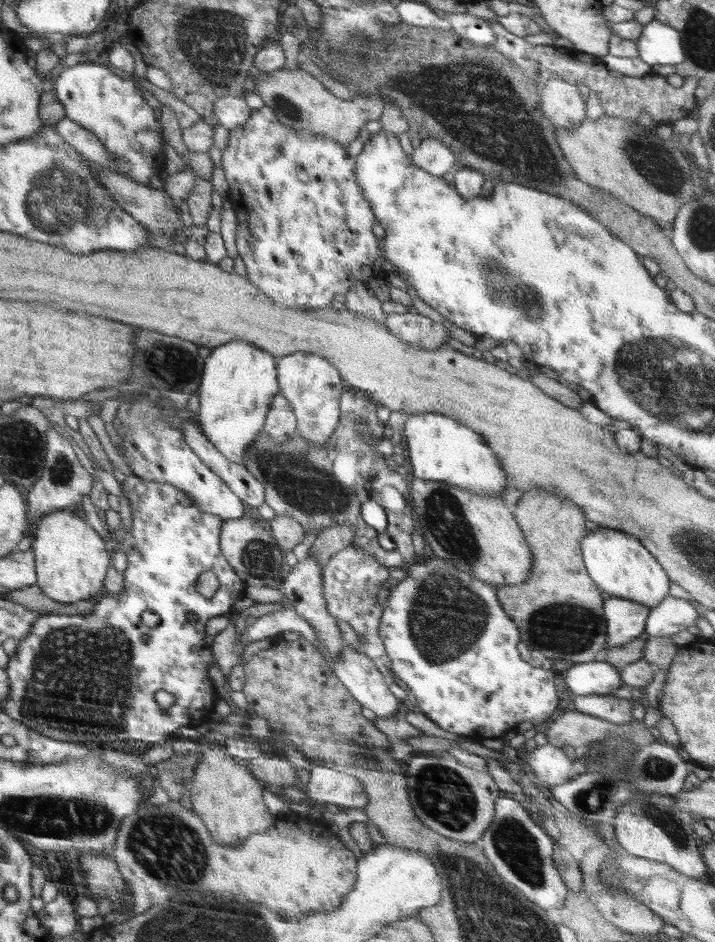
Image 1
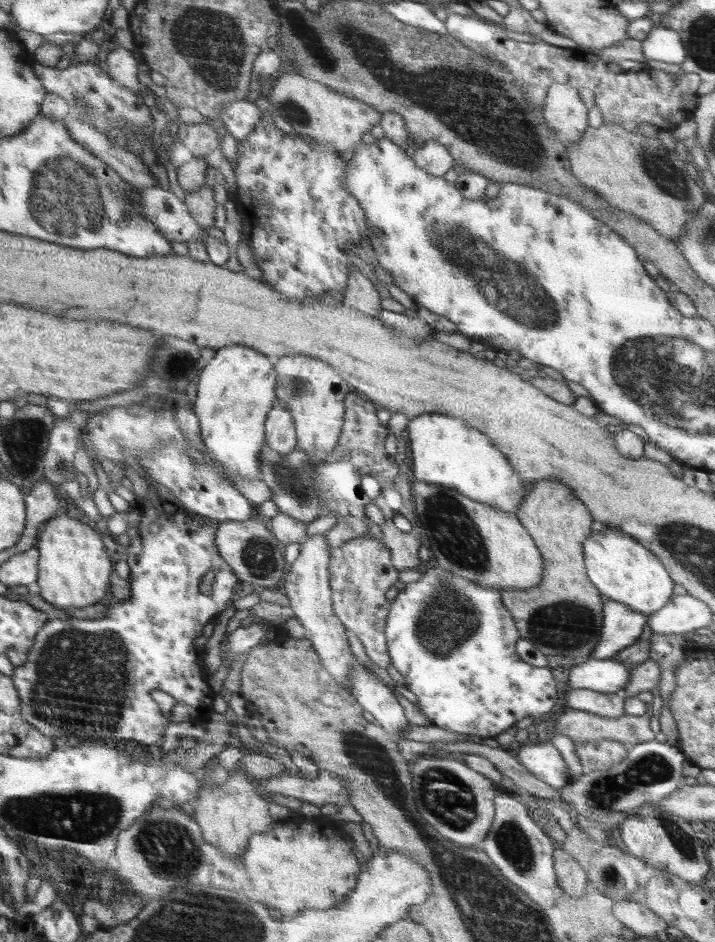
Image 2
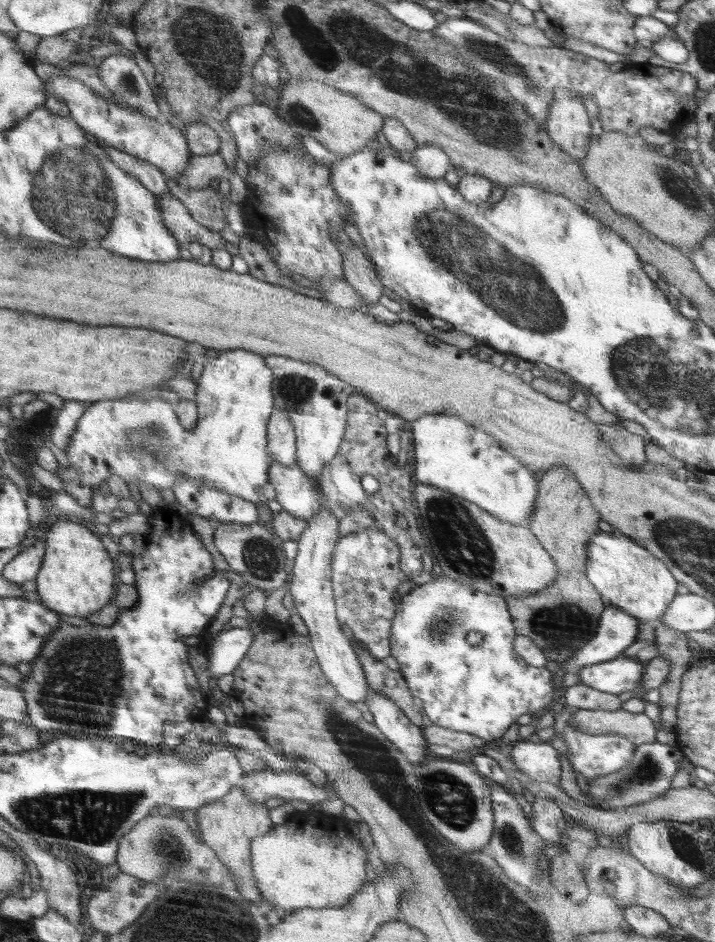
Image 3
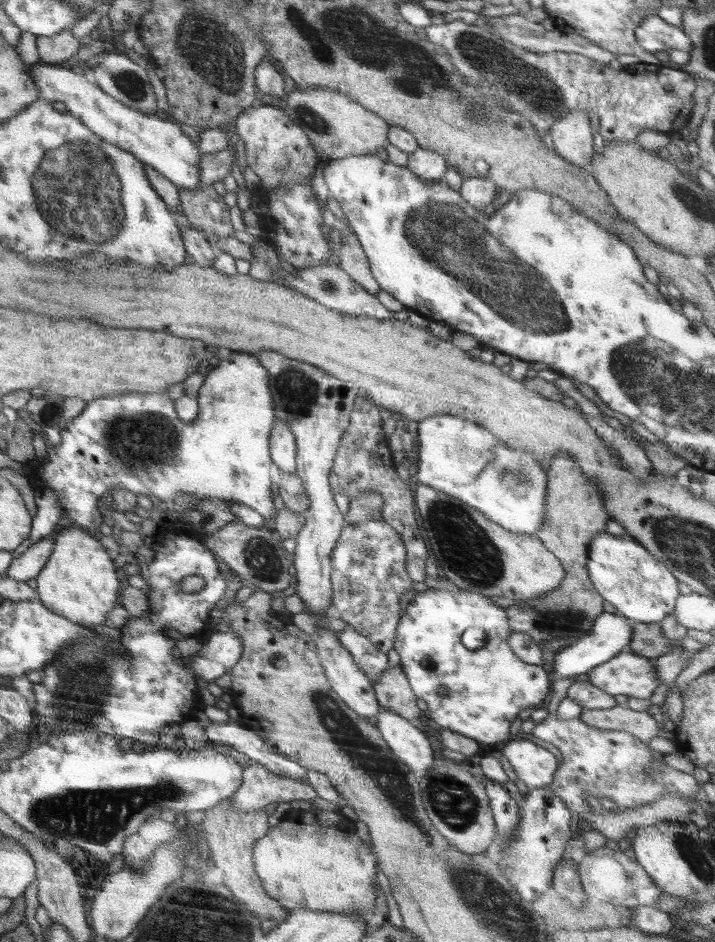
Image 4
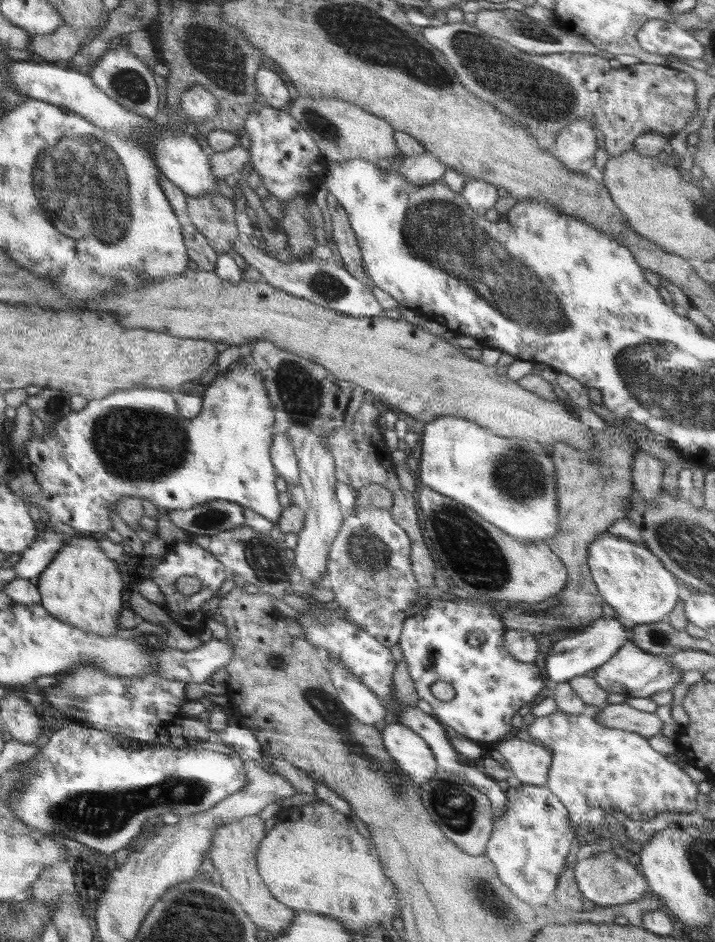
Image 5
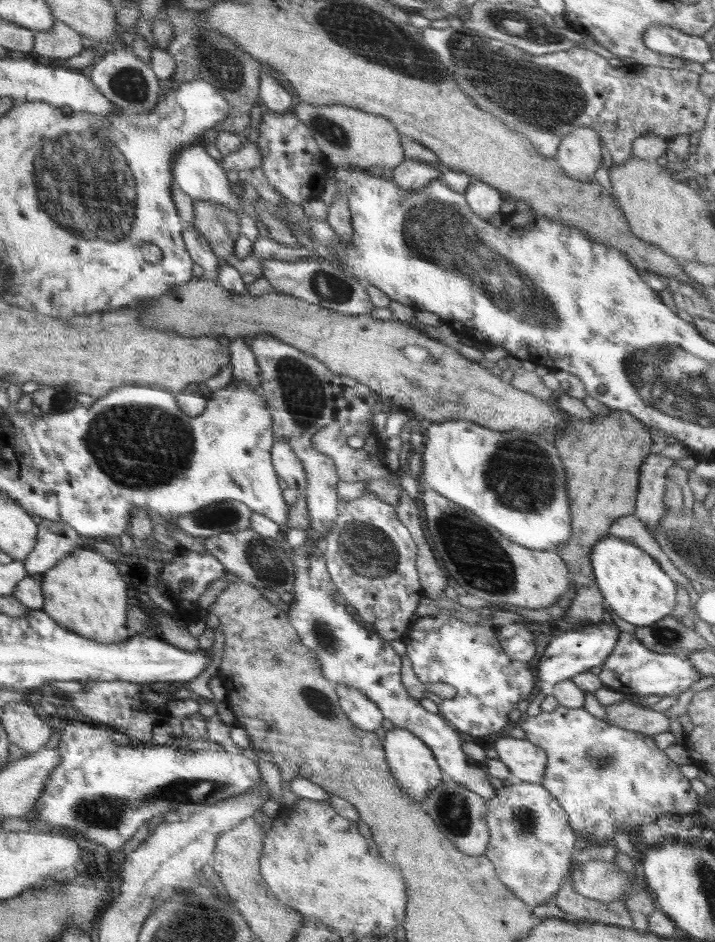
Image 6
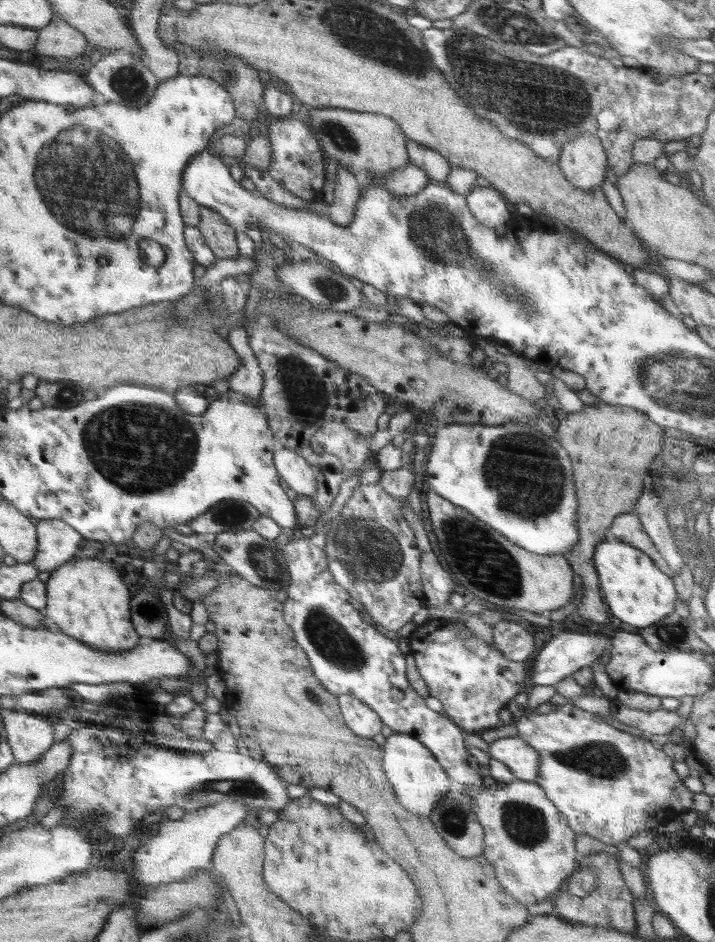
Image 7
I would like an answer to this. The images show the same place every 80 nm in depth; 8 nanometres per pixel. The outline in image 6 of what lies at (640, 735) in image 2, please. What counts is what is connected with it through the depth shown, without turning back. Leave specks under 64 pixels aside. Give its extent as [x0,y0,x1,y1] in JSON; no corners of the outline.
[605,700,670,735]

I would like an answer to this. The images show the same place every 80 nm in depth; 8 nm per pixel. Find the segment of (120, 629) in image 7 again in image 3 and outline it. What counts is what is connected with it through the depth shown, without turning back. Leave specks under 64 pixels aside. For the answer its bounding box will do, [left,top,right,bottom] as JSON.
[35,519,114,617]

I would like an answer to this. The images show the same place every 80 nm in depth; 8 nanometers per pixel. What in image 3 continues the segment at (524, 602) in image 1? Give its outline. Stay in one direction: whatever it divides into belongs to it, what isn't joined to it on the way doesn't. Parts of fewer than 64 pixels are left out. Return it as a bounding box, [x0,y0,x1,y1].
[505,465,605,650]

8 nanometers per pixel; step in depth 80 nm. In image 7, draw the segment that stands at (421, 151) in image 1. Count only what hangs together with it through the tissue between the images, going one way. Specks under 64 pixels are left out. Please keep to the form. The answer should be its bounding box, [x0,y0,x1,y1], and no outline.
[382,165,430,195]

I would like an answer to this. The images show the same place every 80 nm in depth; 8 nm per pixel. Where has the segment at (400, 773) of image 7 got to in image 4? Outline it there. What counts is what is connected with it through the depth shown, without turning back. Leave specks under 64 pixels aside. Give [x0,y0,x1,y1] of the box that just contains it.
[377,706,437,775]

